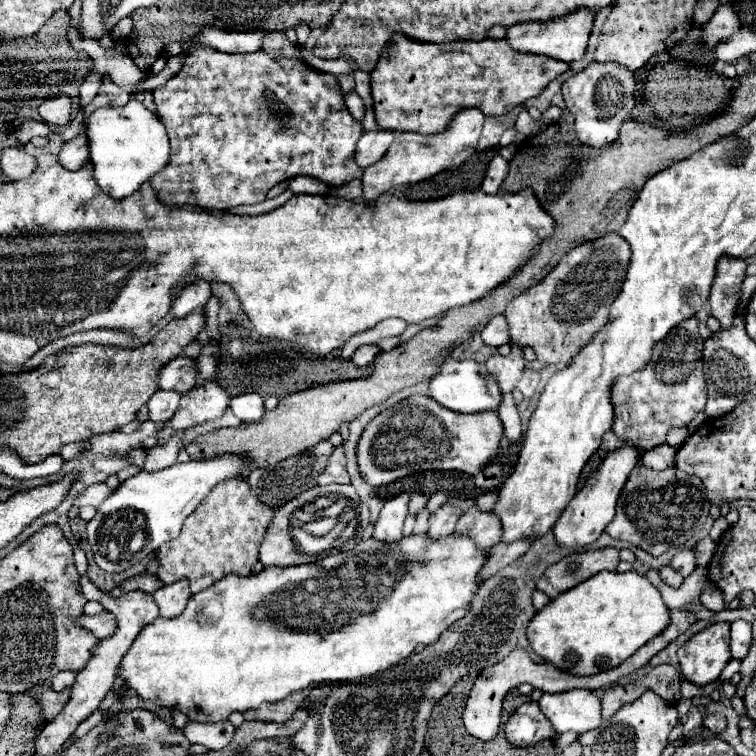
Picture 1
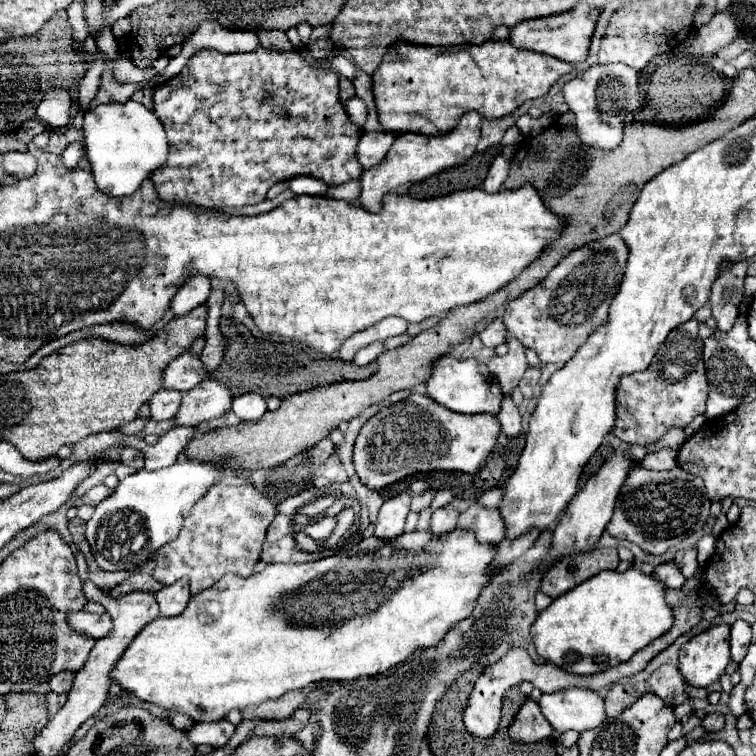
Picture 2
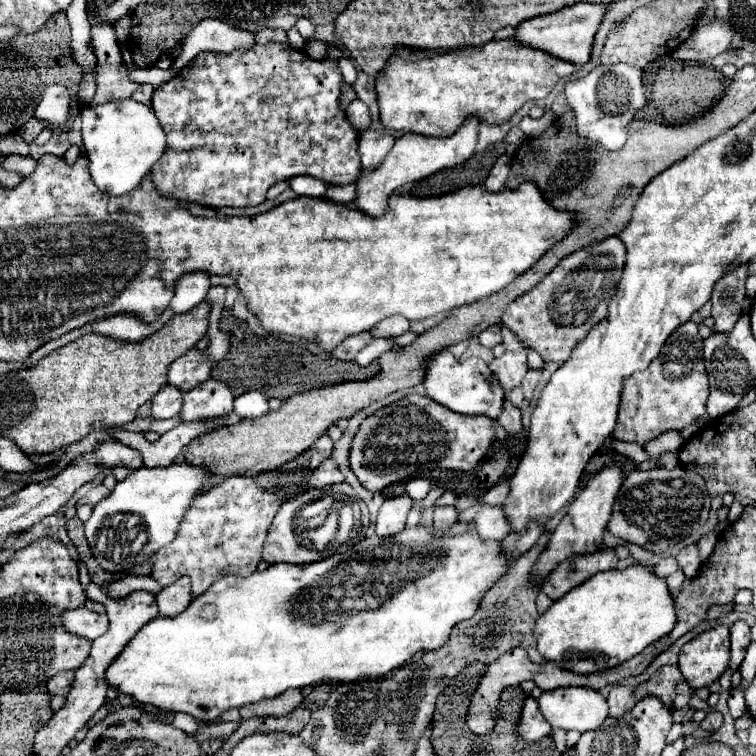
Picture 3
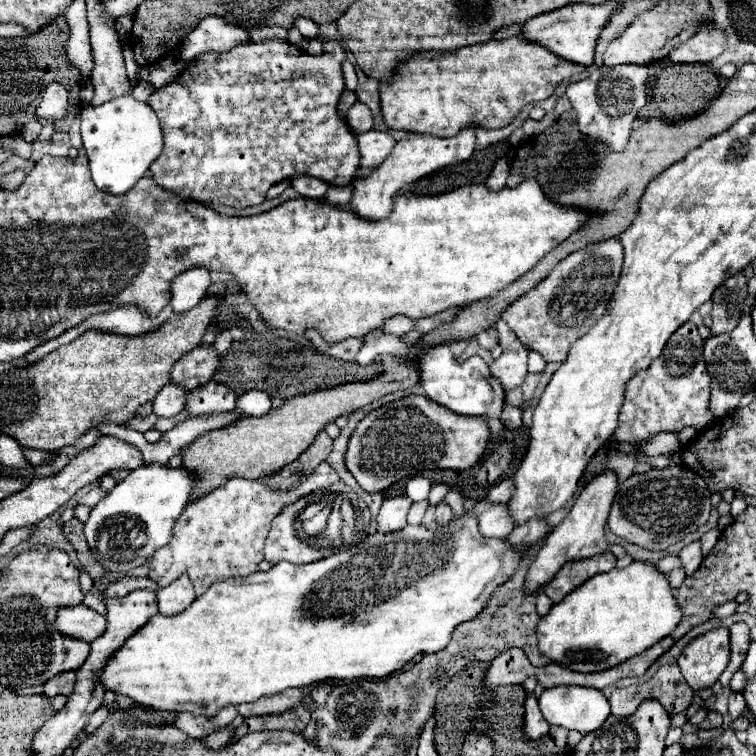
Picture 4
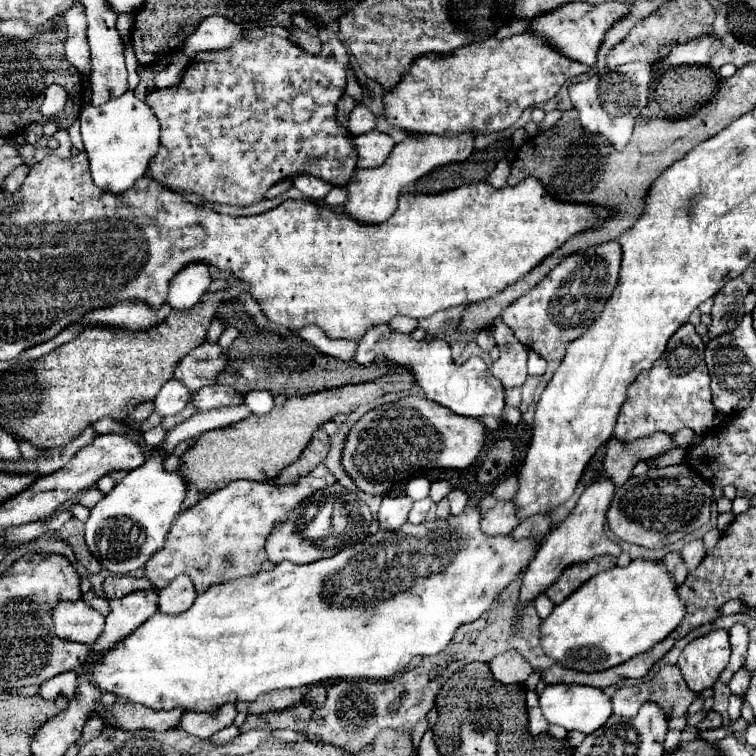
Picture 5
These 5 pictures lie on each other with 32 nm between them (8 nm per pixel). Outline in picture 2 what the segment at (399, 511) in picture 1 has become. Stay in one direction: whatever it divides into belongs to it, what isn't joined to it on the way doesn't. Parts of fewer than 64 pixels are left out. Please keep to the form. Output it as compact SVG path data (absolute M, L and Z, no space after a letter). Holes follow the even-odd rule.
M398 494L388 498L376 520L376 536L384 540L392 540L404 532L404 522L410 512L410 494Z

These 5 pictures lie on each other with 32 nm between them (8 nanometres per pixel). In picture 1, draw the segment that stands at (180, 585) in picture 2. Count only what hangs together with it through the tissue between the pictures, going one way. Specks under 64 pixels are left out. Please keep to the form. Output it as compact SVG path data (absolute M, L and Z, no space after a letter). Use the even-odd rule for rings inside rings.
M178 580L174 584L162 586L160 590L154 592L154 600L160 606L160 616L162 618L176 618L184 612L186 602L190 598L190 588L188 580Z

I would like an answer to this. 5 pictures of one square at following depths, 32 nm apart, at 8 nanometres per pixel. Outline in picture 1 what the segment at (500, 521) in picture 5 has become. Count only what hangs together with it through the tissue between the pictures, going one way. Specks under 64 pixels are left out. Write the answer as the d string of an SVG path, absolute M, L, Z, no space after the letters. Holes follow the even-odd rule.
M478 506L468 508L460 516L456 524L456 532L468 532L476 540L478 548L484 548L484 550L490 550L502 538L500 518L494 512L478 510Z

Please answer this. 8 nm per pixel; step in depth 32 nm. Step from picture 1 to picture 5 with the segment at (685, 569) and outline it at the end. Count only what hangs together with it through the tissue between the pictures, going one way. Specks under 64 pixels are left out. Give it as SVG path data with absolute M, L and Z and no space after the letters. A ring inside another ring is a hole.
M692 540L688 542L684 548L682 548L682 556L684 556L684 562L688 566L688 570L696 568L702 558L706 556L706 548L704 548L704 542L702 540Z

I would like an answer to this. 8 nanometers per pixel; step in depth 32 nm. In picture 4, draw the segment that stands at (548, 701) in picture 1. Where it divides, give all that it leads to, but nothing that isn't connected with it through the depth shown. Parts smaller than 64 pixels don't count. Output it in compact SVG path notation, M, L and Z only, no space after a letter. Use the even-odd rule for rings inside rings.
M586 686L546 688L542 692L542 696L538 698L538 702L540 702L540 710L542 710L544 718L548 720L548 724L562 726L566 730L578 730L582 734L598 730L610 716L610 704L608 704L608 698L604 696L604 692L600 692L596 688L586 688Z

